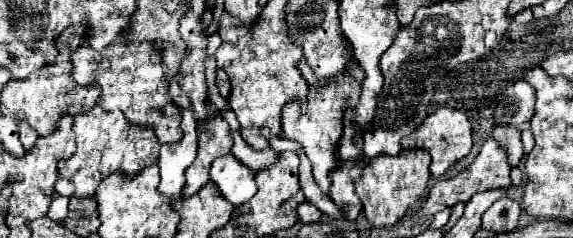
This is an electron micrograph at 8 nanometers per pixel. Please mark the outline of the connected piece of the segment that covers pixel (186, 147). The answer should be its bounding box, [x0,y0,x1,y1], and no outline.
[160,110,198,196]

